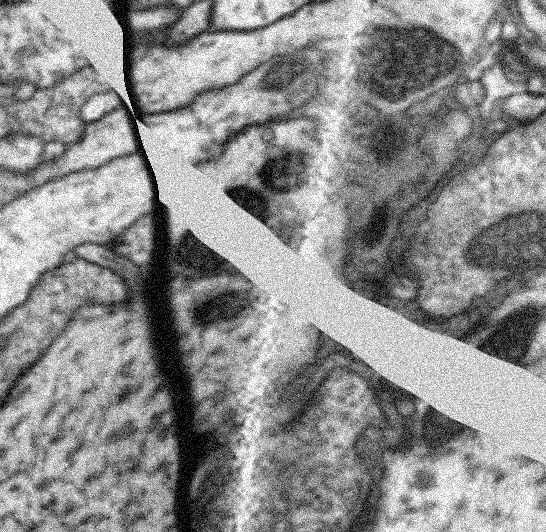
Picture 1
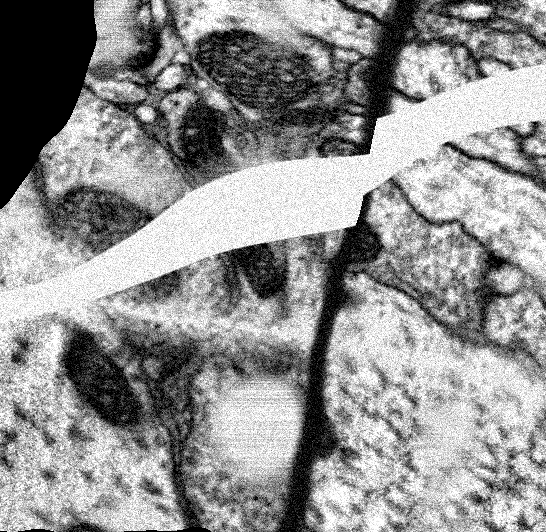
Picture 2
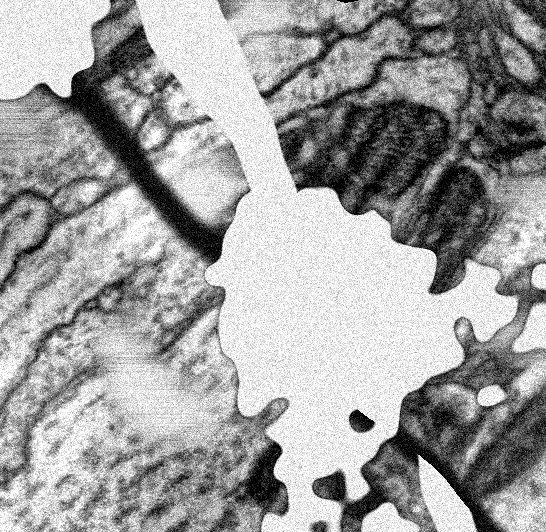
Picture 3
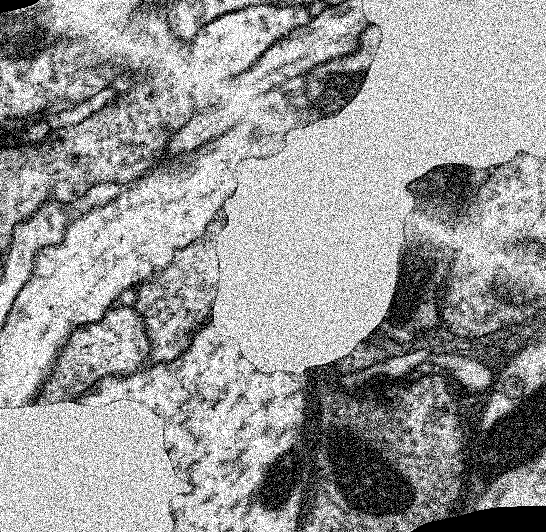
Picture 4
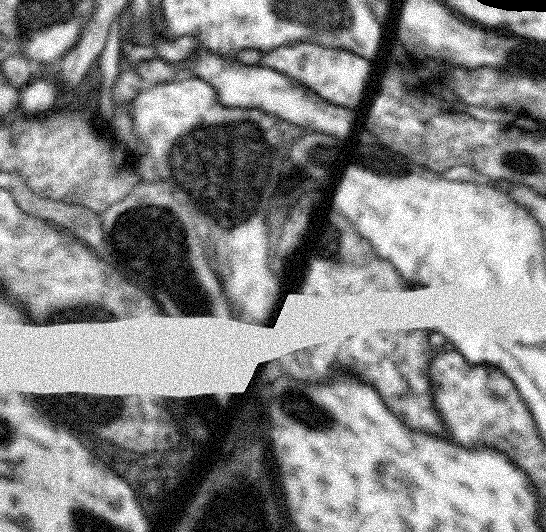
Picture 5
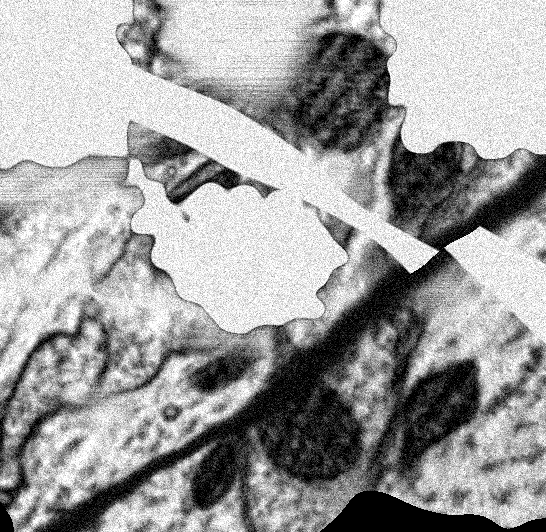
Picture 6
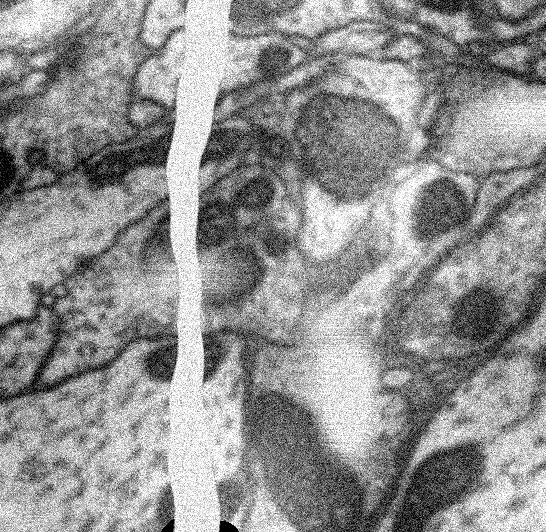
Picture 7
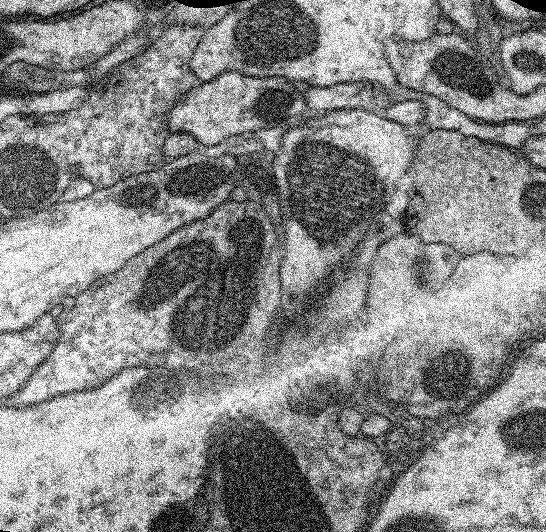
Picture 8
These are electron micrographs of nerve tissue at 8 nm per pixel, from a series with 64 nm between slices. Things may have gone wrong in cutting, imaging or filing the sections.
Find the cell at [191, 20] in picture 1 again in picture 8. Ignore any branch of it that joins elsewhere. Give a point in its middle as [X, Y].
[177, 144]

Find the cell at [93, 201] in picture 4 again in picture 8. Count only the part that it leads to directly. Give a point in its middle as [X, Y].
[80, 189]

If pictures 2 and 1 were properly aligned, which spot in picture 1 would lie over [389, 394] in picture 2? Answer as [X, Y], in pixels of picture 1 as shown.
[161, 408]

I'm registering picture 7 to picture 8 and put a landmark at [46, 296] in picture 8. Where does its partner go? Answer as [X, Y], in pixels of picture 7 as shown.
[33, 287]

